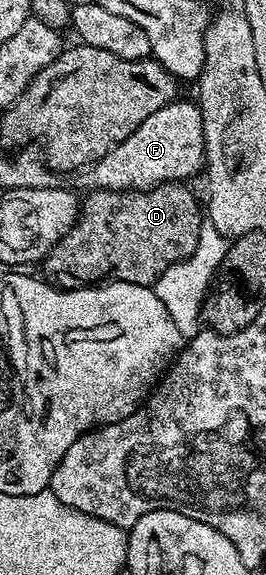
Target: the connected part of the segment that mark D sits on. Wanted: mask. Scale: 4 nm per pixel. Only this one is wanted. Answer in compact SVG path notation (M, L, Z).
M183 182L160 183L149 191L102 191L92 189L83 196L75 225L50 249L42 261L47 282L61 289L79 289L105 281L152 287L170 265L188 259L198 245L202 226L202 203Z

